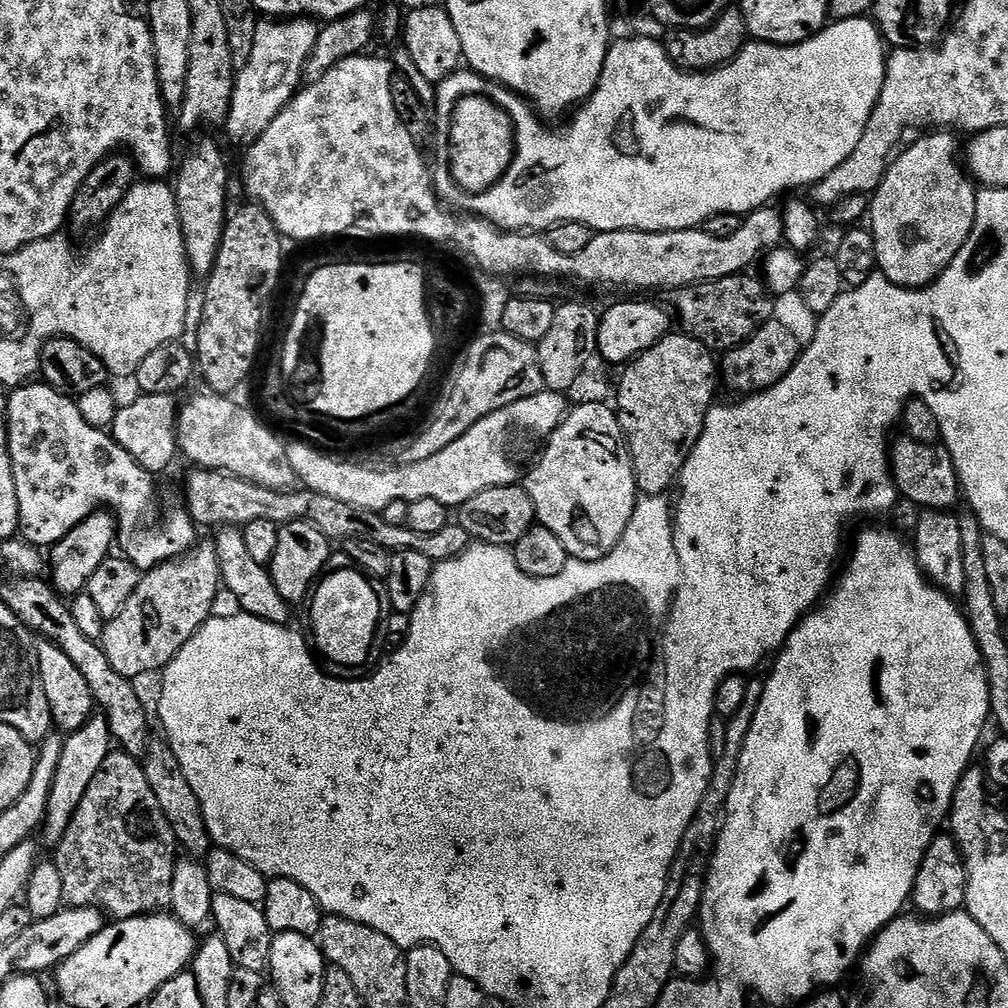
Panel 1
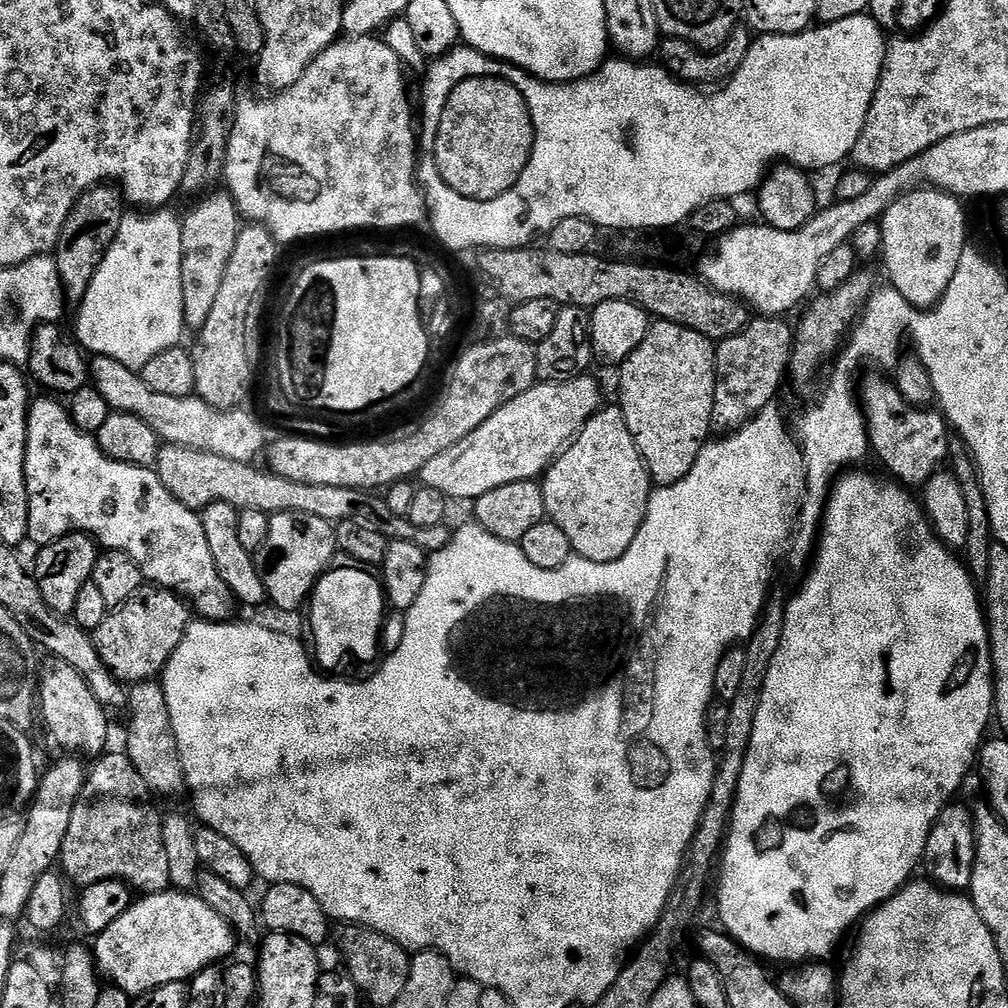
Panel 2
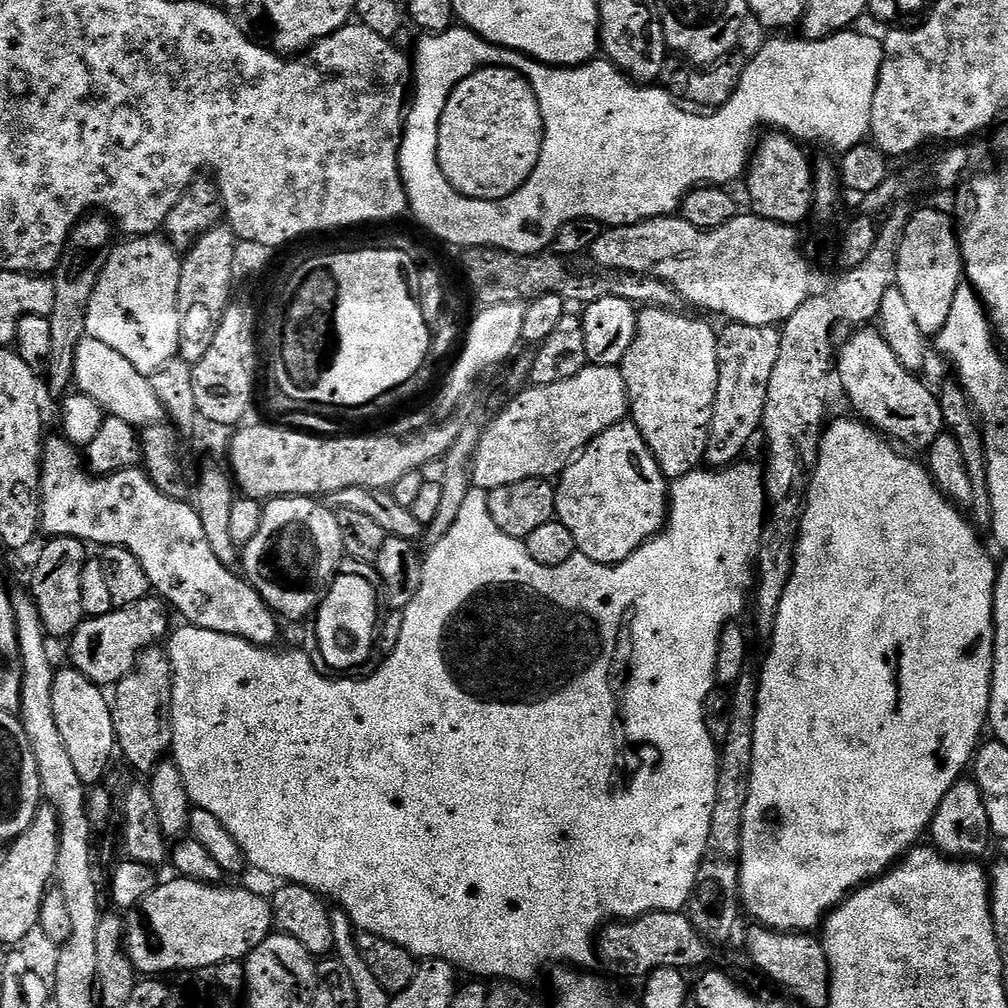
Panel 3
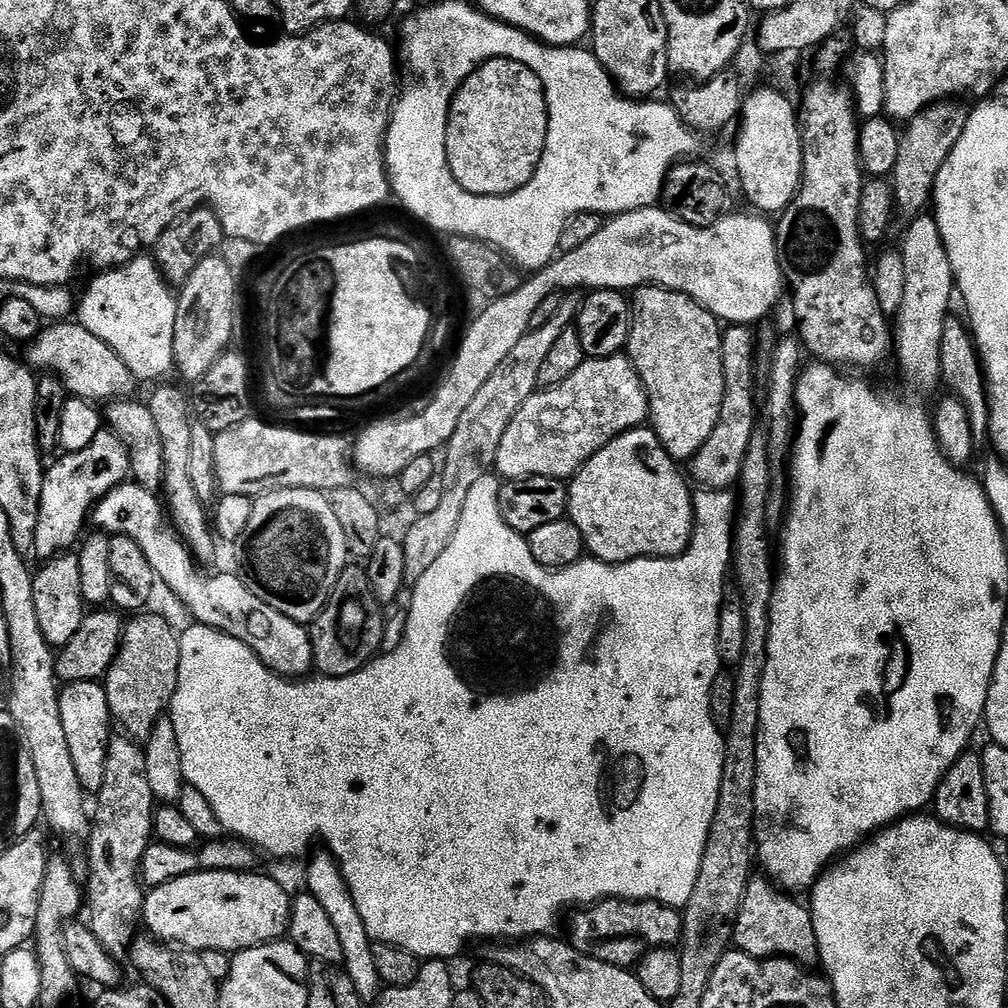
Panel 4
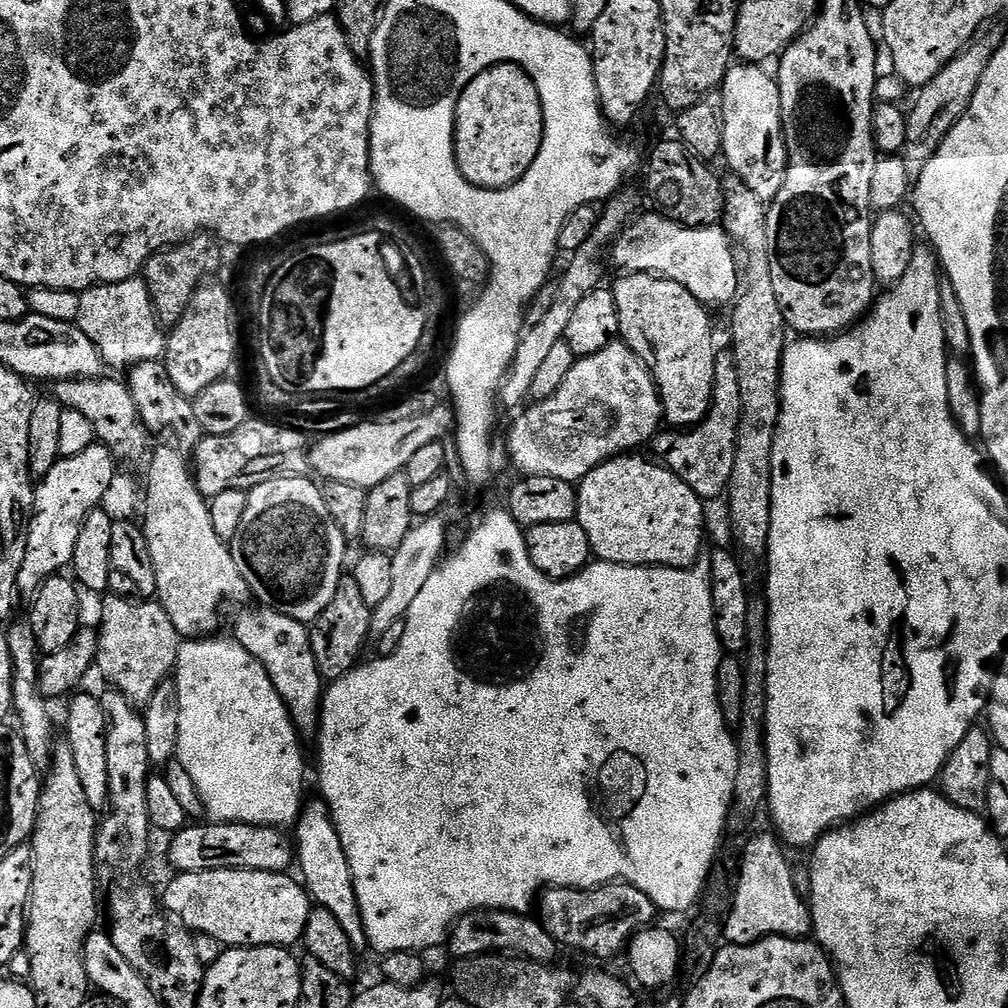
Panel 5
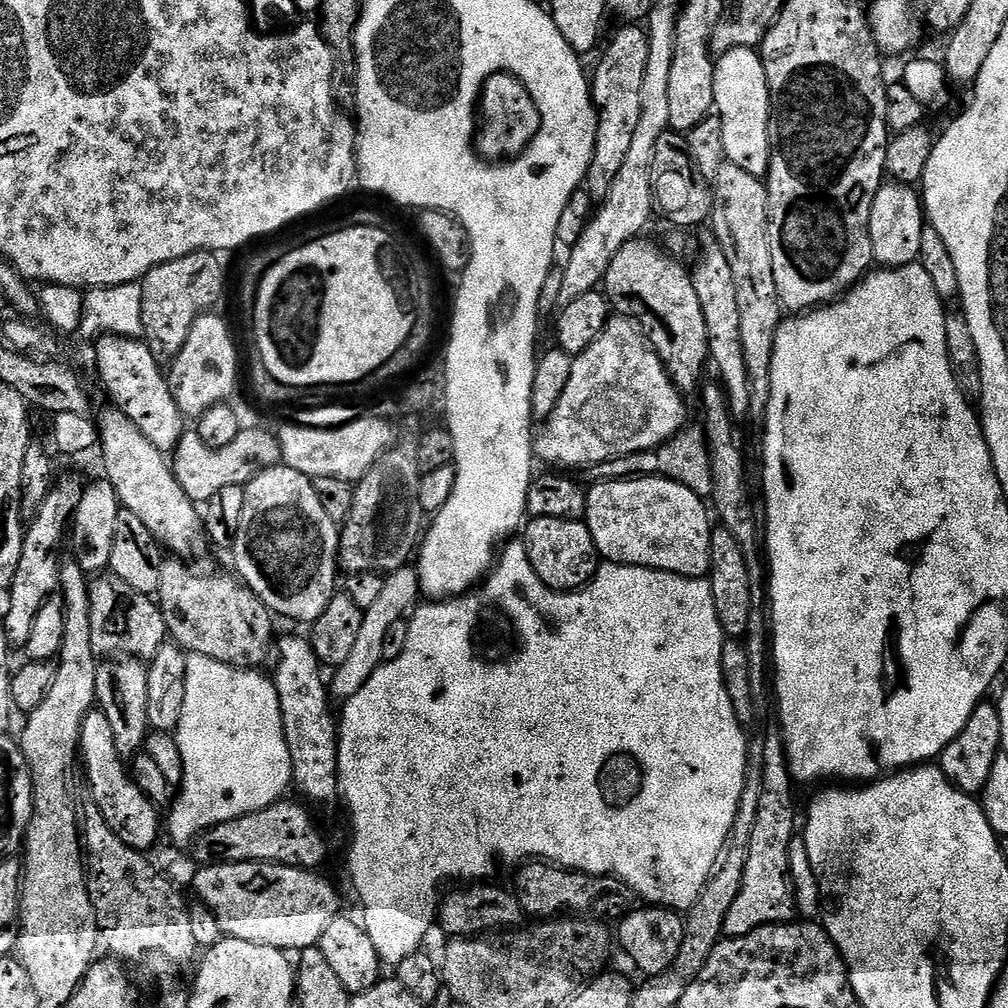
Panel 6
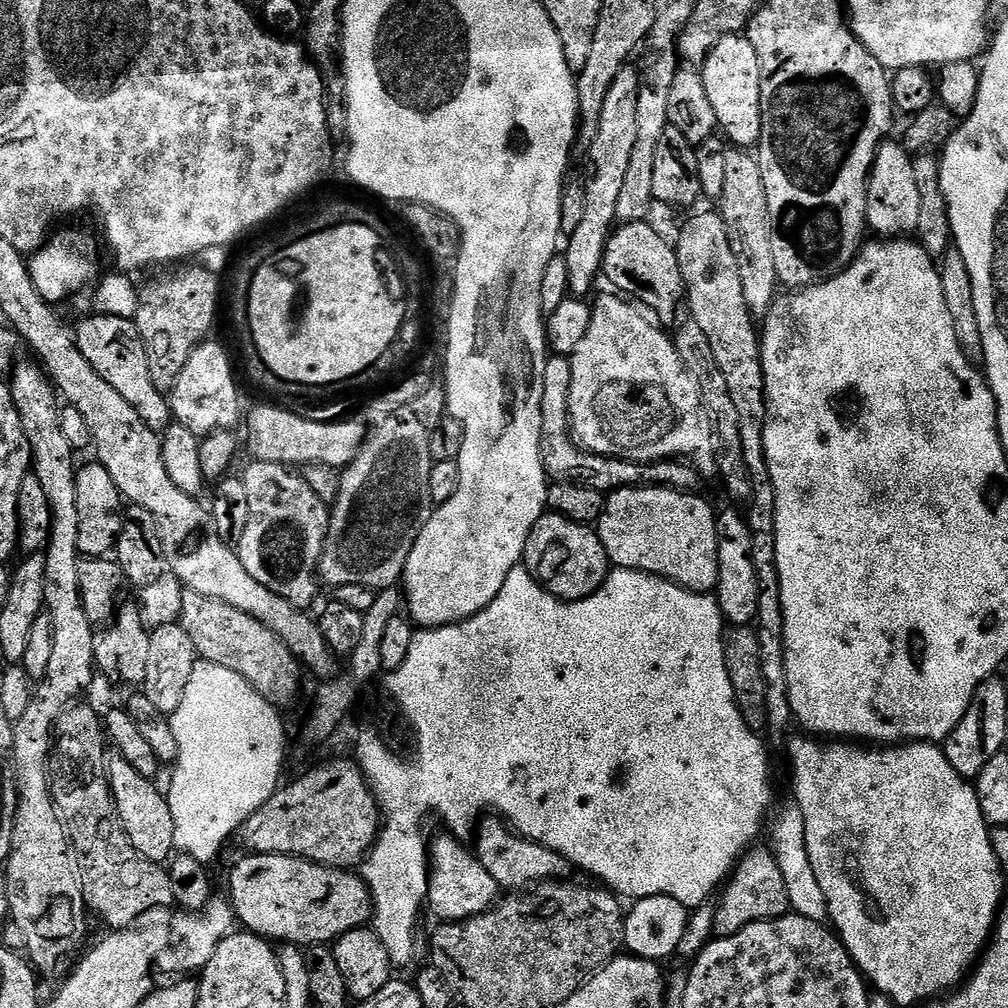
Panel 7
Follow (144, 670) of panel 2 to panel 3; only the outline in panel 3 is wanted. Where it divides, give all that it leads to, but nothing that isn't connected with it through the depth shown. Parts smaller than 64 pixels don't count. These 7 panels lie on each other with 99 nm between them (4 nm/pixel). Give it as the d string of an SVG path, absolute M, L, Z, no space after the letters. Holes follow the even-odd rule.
M149 598L127 604L124 608L116 608L110 614L85 618L67 641L71 667L86 674L86 678L95 684L119 684L126 674L135 671L138 658L147 648L169 635L167 611L169 609L163 599Z

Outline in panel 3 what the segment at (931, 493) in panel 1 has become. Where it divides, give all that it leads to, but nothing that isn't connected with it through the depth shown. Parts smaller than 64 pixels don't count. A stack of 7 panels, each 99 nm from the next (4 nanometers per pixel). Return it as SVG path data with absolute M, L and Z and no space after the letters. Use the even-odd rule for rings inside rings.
M872 326L856 329L839 345L834 369L838 388L848 395L857 417L881 436L908 448L926 450L945 431L937 393L923 384L890 350L883 334Z

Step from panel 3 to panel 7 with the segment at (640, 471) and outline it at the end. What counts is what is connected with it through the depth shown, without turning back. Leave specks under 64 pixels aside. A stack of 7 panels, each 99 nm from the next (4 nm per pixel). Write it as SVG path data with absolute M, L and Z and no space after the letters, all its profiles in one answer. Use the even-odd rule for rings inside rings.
M620 488L616 492L607 493L606 499L604 501L604 513L602 513L600 516L598 523L595 525L594 531L596 535L600 537L600 541L606 550L609 561L611 561L611 563L615 565L616 568L629 568L635 572L648 572L652 576L661 576L663 580L671 580L673 584L678 585L680 588L689 588L692 592L702 592L708 594L711 593L713 589L715 589L716 583L718 582L718 530L716 529L716 517L718 512L717 509L712 509L702 497L703 495L700 494L693 494L691 492L675 492L674 490L666 490L665 488Z

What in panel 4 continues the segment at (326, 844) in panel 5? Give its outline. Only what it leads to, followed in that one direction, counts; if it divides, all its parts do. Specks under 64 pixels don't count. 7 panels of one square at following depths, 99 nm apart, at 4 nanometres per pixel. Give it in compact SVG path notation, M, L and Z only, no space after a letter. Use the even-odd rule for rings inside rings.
M321 850L311 853L312 861L308 864L307 895L314 897L329 916L335 933L342 944L342 967L345 974L354 982L354 990L359 994L361 1001L371 1002L380 995L382 985L378 970L374 970L372 946L374 941L366 934L366 922L362 922L362 914L358 914L358 906L354 906L354 898L346 886L344 876L340 873L340 863L332 857L331 852Z

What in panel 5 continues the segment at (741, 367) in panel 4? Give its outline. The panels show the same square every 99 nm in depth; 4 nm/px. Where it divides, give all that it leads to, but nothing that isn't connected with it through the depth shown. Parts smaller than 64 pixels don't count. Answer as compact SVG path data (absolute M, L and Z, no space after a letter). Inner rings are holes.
M720 350L716 353L716 361L714 362L714 390L712 391L712 405L710 410L706 414L706 418L700 424L696 424L692 428L685 428L683 430L661 430L652 437L650 441L650 449L652 448L651 455L655 457L659 463L663 464L665 468L669 468L678 478L682 478L682 482L686 482L686 486L690 486L690 490L694 490L694 494L698 494L701 500L705 502L711 502L716 500L727 493L730 486L730 474L734 474L734 450L736 449L736 443L738 442L738 422L742 418L742 389L738 382L738 366L736 365L734 354L731 350Z

